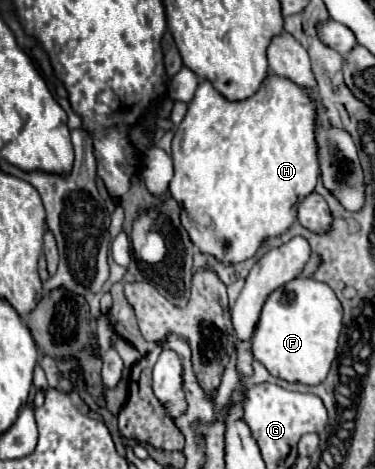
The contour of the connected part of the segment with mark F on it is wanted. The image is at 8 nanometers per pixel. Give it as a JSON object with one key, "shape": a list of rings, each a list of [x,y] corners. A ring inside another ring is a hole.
{"shape":[[[297,276],[273,290],[265,300],[251,336],[251,352],[273,376],[315,386],[323,382],[337,354],[341,318],[341,302],[325,282]]]}

